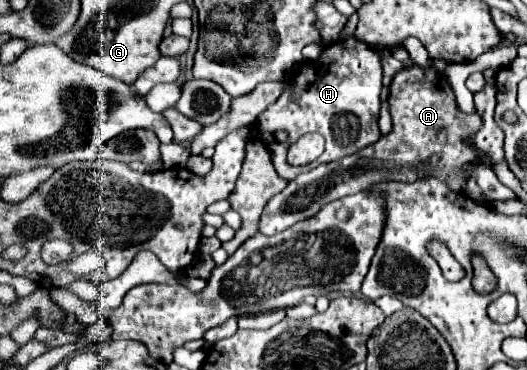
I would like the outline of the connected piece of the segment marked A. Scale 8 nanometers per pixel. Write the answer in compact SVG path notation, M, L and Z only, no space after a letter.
M419 66L397 72L397 76L391 82L389 106L391 106L391 118L393 118L391 132L381 136L375 144L371 144L351 156L345 156L343 160L337 160L331 164L319 164L317 168L313 168L305 174L299 174L295 180L291 180L283 192L279 192L277 196L273 196L269 200L265 214L259 222L261 234L271 236L271 234L283 232L289 226L315 216L319 212L319 208L323 208L323 204L329 204L331 200L337 200L337 198L343 198L349 194L357 194L357 192L369 190L375 184L383 184L383 182L391 182L391 180L393 182L415 182L423 176L439 176L455 192L465 192L469 174L471 174L471 170L475 172L475 156L481 154L471 138L479 132L483 118L479 114L465 114L459 110L455 92L453 92L447 76L437 72L435 68L419 68Z

